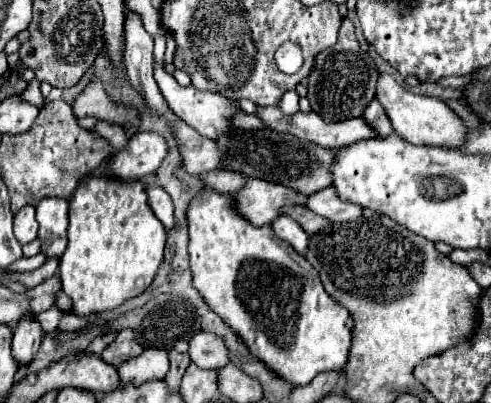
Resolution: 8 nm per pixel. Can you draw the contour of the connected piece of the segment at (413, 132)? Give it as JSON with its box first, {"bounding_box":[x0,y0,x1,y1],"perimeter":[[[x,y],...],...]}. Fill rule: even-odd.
{"bounding_box":[376,73,466,147],"perimeter":[[[380,73],[378,85],[376,85],[376,99],[384,107],[394,131],[398,135],[404,135],[404,139],[410,139],[410,143],[418,145],[440,145],[440,147],[460,147],[462,139],[466,137],[466,129],[462,119],[440,99],[416,95],[408,89],[404,89],[392,75]]]}

